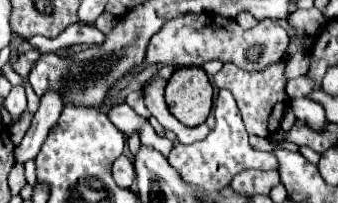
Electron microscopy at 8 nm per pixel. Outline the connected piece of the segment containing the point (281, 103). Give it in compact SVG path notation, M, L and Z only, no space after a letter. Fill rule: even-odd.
M281 57L277 63L267 65L267 69L263 71L243 71L233 63L225 63L223 69L213 75L213 81L219 89L227 89L233 93L249 135L269 137L279 129L281 117L289 109L289 97L285 91L285 85L287 85L285 65L287 65L287 57Z

